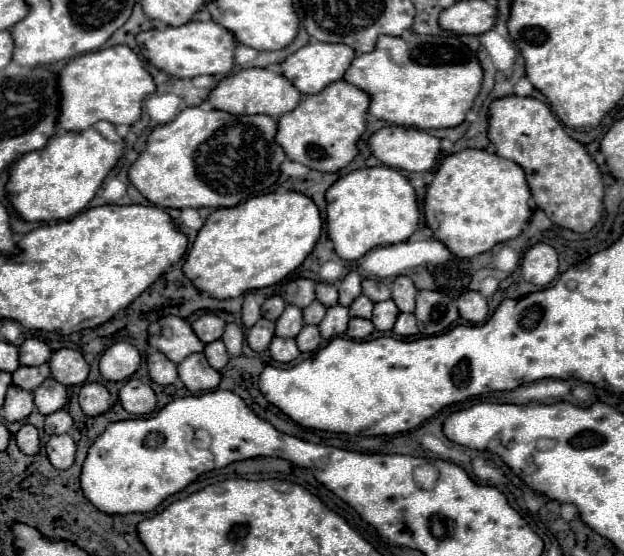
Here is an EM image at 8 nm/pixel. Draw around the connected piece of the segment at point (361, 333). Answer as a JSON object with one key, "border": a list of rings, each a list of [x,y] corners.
{"border":[[[353,317],[349,321],[349,329],[347,329],[347,335],[351,339],[365,339],[373,333],[373,323],[369,319],[361,319],[361,317]]]}

